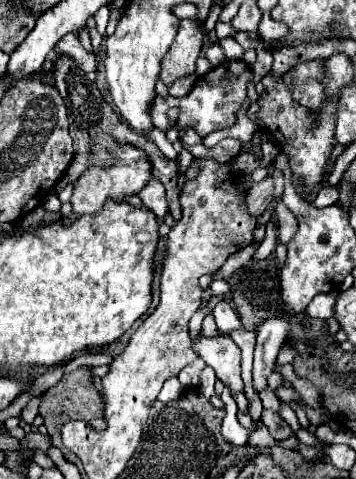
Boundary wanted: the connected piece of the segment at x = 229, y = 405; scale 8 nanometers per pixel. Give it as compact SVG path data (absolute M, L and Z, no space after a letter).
M224 389L224 393L222 393L222 401L226 405L226 415L222 421L222 437L232 445L244 445L248 441L250 429L244 429L238 423L238 407L228 389Z

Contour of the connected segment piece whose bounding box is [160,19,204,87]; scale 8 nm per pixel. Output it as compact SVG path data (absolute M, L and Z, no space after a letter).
M190 19L180 21L178 35L162 59L160 79L166 87L180 77L196 73L196 59L202 51L202 43L204 43L204 31L198 27L198 23Z

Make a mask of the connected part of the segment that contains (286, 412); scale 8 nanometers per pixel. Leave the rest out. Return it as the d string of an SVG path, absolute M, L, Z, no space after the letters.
M282 403L282 409L280 409L280 417L290 425L290 429L292 429L292 433L298 433L300 431L300 423L298 423L298 417L296 417L296 413L286 405L286 403Z

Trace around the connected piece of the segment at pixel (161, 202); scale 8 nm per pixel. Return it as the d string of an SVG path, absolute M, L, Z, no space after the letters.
M150 179L148 185L140 191L138 195L144 205L156 213L158 219L164 219L164 215L168 213L168 199L166 199L166 191L164 191L164 185L158 181L158 179Z

